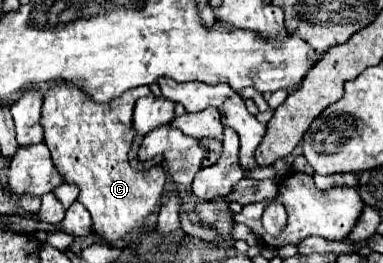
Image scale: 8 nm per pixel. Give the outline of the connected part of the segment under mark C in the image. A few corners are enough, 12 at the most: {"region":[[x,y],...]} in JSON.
{"region":[[149,87],[95,105],[45,91],[43,141],[93,231],[127,239],[163,195],[163,167],[127,151]]}

